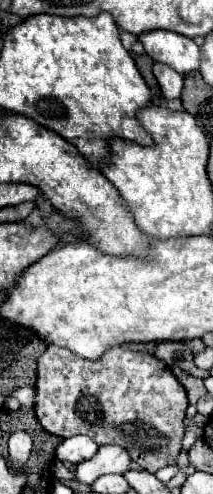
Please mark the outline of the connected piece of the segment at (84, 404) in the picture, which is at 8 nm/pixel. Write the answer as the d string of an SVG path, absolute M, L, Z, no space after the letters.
M51 344L37 360L37 376L35 414L47 432L61 438L85 434L91 436L99 446L119 444L131 454L133 462L151 474L163 466L175 464L175 458L181 452L187 396L165 362L151 354L131 352L121 346L111 346L101 358L87 360L69 348Z

